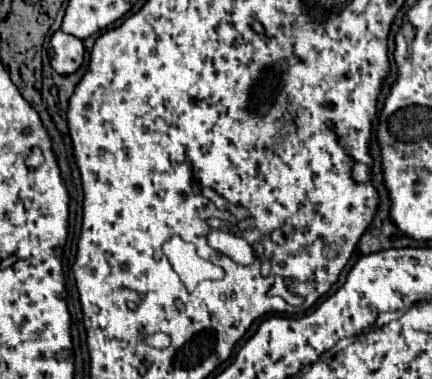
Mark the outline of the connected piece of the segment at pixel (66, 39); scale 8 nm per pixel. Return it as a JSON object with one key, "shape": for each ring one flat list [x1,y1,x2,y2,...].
{"shape":[[58,30,52,36,48,54,50,54,52,68,58,74,64,74,64,76,74,74,82,66,82,62,84,62,84,46,82,46,82,40,74,38,70,34,64,34,62,30]]}

